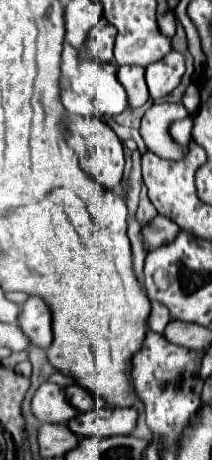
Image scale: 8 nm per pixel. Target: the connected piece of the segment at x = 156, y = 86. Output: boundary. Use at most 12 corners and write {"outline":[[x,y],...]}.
{"outline":[[179,52],[145,68],[153,100],[167,96],[185,72]]}

